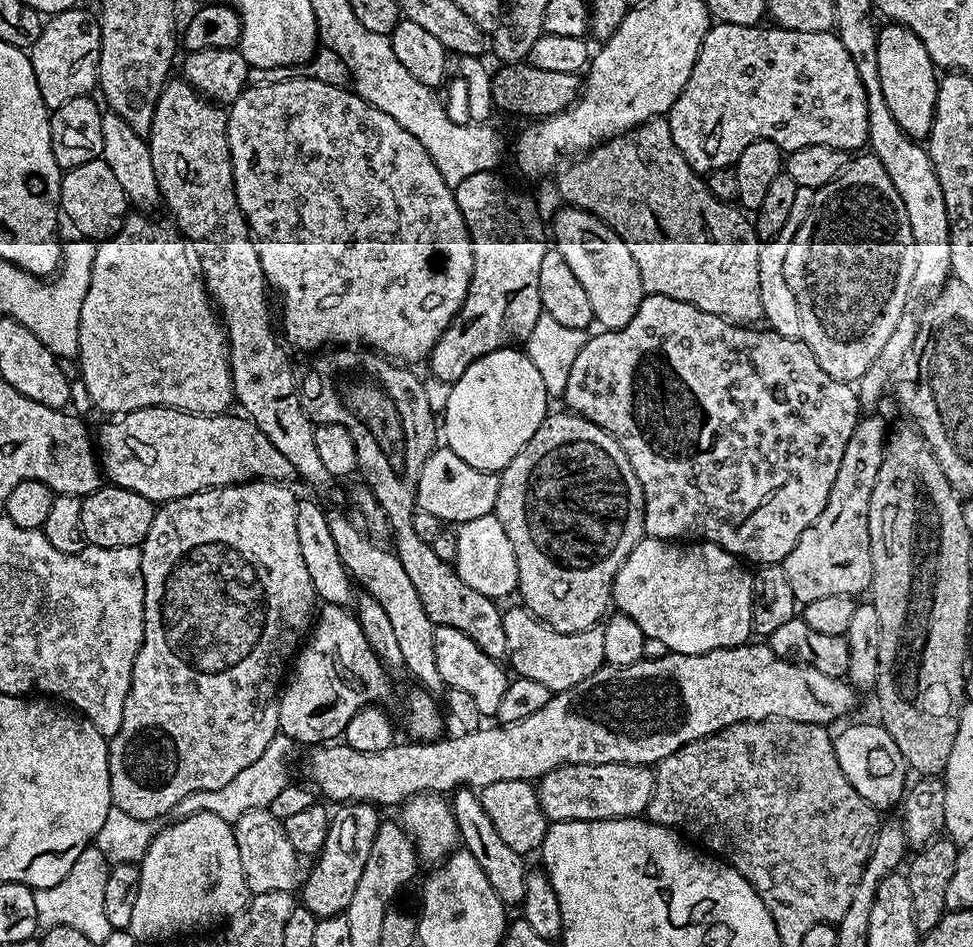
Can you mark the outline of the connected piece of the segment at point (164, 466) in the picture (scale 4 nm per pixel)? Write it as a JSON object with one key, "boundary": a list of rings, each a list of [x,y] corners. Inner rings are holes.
{"boundary":[[[139,408],[109,419],[112,420],[109,424],[101,426],[100,436],[98,432],[98,459],[103,475],[107,479],[109,476],[115,487],[134,490],[134,494],[142,494],[157,505],[210,488],[228,488],[231,484],[247,484],[254,480],[291,481],[297,473],[294,466],[286,462],[286,454],[282,454],[251,420],[240,414],[232,415],[199,416],[177,408]]]}

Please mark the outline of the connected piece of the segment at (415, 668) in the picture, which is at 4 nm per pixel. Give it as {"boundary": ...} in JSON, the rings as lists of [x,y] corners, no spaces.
{"boundary":[[[328,512],[330,535],[334,537],[334,546],[338,546],[338,558],[342,558],[349,577],[358,584],[360,582],[363,591],[376,599],[382,610],[386,610],[398,647],[402,650],[403,671],[416,676],[415,683],[425,692],[443,693],[446,685],[442,674],[438,674],[438,662],[434,658],[434,625],[422,606],[422,598],[418,598],[418,590],[414,590],[414,582],[410,582],[395,551],[391,547],[383,548],[375,544],[376,540],[351,518],[344,512]]]}

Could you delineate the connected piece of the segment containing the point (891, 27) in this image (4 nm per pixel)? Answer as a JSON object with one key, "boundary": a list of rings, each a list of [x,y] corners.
{"boundary":[[[888,22],[885,25],[876,34],[882,95],[886,98],[886,106],[890,106],[890,114],[894,114],[894,122],[902,126],[904,133],[917,142],[927,141],[935,117],[938,69],[930,54],[926,54],[926,46],[922,46],[918,34],[903,28],[901,24]]]}

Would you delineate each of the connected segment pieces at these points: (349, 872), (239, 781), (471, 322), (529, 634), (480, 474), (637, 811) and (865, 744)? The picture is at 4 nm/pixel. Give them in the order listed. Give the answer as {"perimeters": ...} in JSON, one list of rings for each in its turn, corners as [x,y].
{"perimeters":[[[[342,804],[335,810],[337,812],[331,813],[326,842],[315,857],[316,865],[307,869],[298,892],[303,908],[318,918],[338,916],[348,911],[350,898],[354,898],[354,890],[358,890],[362,869],[366,866],[366,858],[370,858],[370,849],[374,847],[374,838],[382,823],[381,809],[374,804]]],[[[278,734],[270,742],[270,746],[266,746],[266,750],[262,754],[262,758],[258,758],[258,762],[250,762],[250,766],[246,766],[246,770],[242,770],[242,774],[236,775],[231,782],[226,782],[226,786],[222,786],[222,790],[195,792],[182,798],[182,802],[178,802],[178,806],[174,809],[175,815],[177,817],[193,816],[199,812],[209,812],[218,814],[218,818],[235,825],[236,820],[242,818],[242,814],[259,808],[267,810],[270,802],[274,802],[274,797],[290,783],[288,755],[291,754],[292,748],[294,749],[294,741],[286,735]]],[[[496,170],[470,174],[470,178],[462,178],[462,182],[458,182],[454,190],[458,210],[462,210],[468,236],[472,239],[474,270],[468,296],[442,338],[438,338],[430,357],[433,374],[440,380],[448,380],[447,382],[462,378],[469,366],[483,360],[486,354],[523,345],[530,338],[530,330],[534,330],[534,322],[538,322],[542,314],[538,298],[538,270],[542,266],[542,258],[550,250],[546,239],[546,220],[544,224],[535,202],[530,197],[515,192],[500,174]]],[[[523,606],[507,609],[504,612],[506,626],[506,642],[511,671],[516,676],[531,678],[534,682],[542,682],[552,693],[565,692],[570,686],[578,686],[590,674],[605,667],[604,655],[606,645],[603,627],[587,628],[574,634],[566,634],[554,630],[542,623],[533,612]]],[[[440,446],[430,454],[430,458],[426,458],[422,466],[416,491],[416,506],[419,511],[434,514],[434,518],[442,522],[459,526],[474,518],[495,513],[499,485],[500,477],[497,473],[478,470],[470,466],[470,462],[462,462],[462,458],[454,454],[452,448]]],[[[567,764],[540,777],[536,793],[549,822],[627,820],[647,813],[655,781],[655,771],[638,764]]],[[[876,722],[852,724],[849,728],[842,729],[840,733],[838,731],[835,733],[834,743],[838,754],[838,766],[842,766],[842,774],[846,774],[850,786],[854,786],[854,790],[858,790],[858,794],[862,794],[862,798],[866,798],[866,802],[870,802],[873,808],[895,809],[903,801],[910,769],[902,758],[902,750],[898,750],[894,738],[890,738],[890,734],[883,726]]]]}

